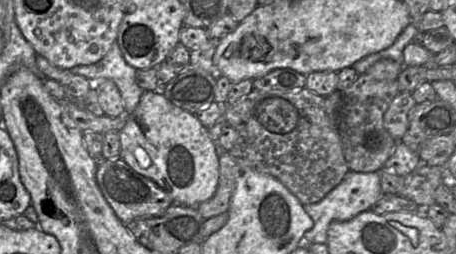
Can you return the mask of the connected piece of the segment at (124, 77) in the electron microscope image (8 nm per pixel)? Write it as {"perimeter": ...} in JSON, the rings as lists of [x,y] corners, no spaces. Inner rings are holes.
{"perimeter":[[[117,43],[111,46],[109,52],[100,61],[90,65],[76,66],[69,70],[92,82],[99,79],[112,80],[120,91],[127,117],[135,110],[145,92],[136,83],[137,69],[125,61]]]}

